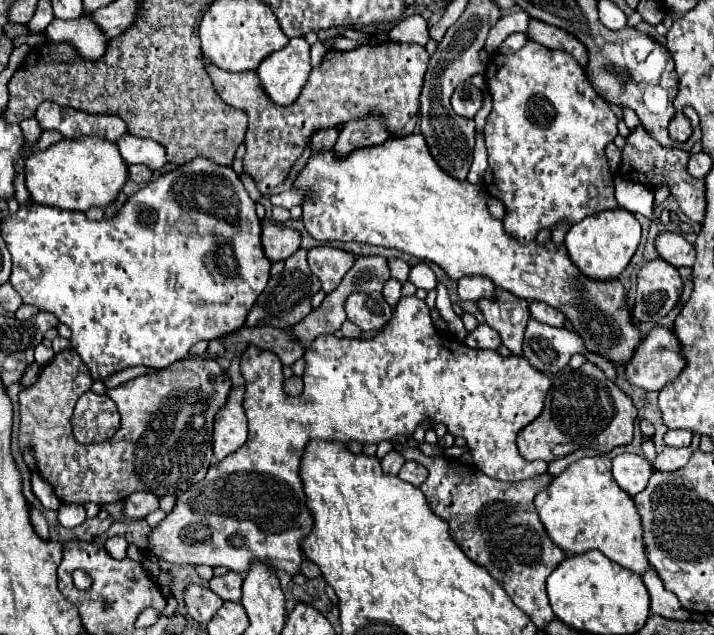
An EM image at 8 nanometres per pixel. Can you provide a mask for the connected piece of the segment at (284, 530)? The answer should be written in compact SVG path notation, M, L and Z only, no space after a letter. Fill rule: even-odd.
M409 296L409 298L401 298L399 304L395 306L395 312L393 312L393 318L391 322L387 324L387 328L371 338L371 340L349 340L349 338L335 338L335 336L319 336L313 340L311 348L307 348L305 356L305 372L303 372L303 392L295 398L287 396L283 392L283 365L277 358L277 354L269 352L269 350L261 350L261 348L247 348L241 356L241 372L243 372L243 378L245 378L245 412L247 412L247 418L249 418L249 440L237 450L233 452L231 456L227 456L225 460L213 464L207 472L207 476L199 482L199 484L193 484L191 490L187 492L181 492L177 496L177 504L173 508L173 512L167 514L167 518L157 526L153 528L153 532L149 534L149 540L151 540L151 546L149 550L155 552L155 556L163 558L163 560L169 560L173 564L207 564L207 566L225 566L233 572L249 572L249 566L255 562L255 560L261 560L265 562L269 568L273 568L275 572L283 570L287 572L291 578L299 574L299 566L303 562L303 548L301 548L301 542L305 540L307 532L311 532L313 528L313 516L307 508L307 496L305 496L305 490L303 490L303 482L301 482L301 476L299 476L299 466L301 466L301 458L303 458L303 452L307 448L307 444L311 440L335 440L335 442L349 442L349 440L355 440L359 444L377 444L377 442L383 442L383 440L395 440L397 436L405 436L405 438L411 438L413 432L417 430L417 426L429 422L433 424L433 428L437 424L445 424L449 434L453 436L461 436L465 438L467 446L469 446L469 452L473 456L473 462L475 466L491 476L491 478L497 478L497 480L507 480L507 482L519 482L519 480L527 480L535 474L543 474L547 470L547 462L523 462L519 452L517 452L517 444L515 444L515 438L517 438L517 432L521 428L525 428L531 420L535 420L543 408L543 402L545 402L545 396L549 392L549 386L551 386L551 380L531 368L531 364L527 364L527 360L523 360L523 356L509 356L509 358L503 358L499 356L495 350L475 350L475 348L467 348L465 344L461 344L451 332L439 332L431 318L429 318L429 308L423 300L419 300L417 296Z

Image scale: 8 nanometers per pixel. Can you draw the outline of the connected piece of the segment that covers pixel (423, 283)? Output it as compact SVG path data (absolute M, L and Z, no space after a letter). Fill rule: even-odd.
M419 262L419 264L411 266L409 282L415 284L415 288L421 288L421 290L433 290L435 284L437 284L437 278L435 278L433 270L425 262Z

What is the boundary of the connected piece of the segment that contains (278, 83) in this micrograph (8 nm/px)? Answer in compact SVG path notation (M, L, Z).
M291 38L285 48L267 56L257 68L263 92L277 106L289 106L297 100L309 72L309 44L305 38Z

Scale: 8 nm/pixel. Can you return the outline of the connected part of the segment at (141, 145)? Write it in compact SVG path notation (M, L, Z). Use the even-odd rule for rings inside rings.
M127 134L117 142L117 146L127 164L145 164L151 170L161 170L167 164L167 154L155 140L143 140Z

